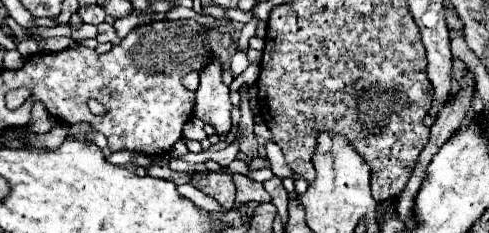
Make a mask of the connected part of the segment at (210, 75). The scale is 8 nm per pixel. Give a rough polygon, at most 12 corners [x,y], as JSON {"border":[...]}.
{"border":[[214,58],[196,90],[196,118],[230,132],[230,96]]}

